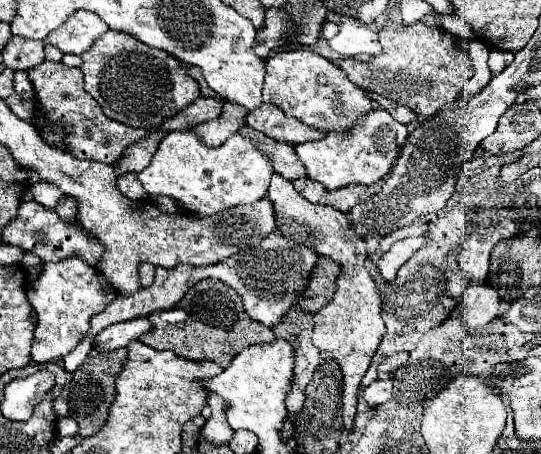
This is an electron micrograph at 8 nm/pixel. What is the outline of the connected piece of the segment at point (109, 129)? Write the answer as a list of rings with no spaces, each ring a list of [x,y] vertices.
[[[45,61],[39,67],[29,69],[27,73],[39,99],[39,133],[47,143],[71,151],[79,159],[91,159],[113,165],[129,145],[137,143],[139,139],[147,137],[147,133],[151,133],[151,129],[133,129],[129,125],[105,117],[97,101],[83,89],[83,75],[77,67],[67,67],[61,61]]]

